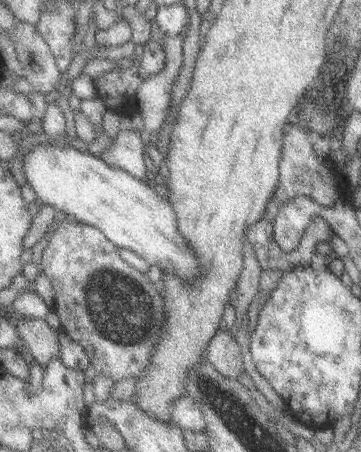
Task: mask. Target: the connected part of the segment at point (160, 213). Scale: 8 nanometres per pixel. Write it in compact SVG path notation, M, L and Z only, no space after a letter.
M52 141L32 146L22 156L20 169L24 183L30 186L36 201L51 205L55 213L70 215L76 222L96 228L113 246L139 255L149 266L158 266L164 272L174 272L185 284L191 282L199 272L196 257L181 239L176 229L174 212L160 189L144 184L124 171L108 167L98 156L86 155L71 145Z

